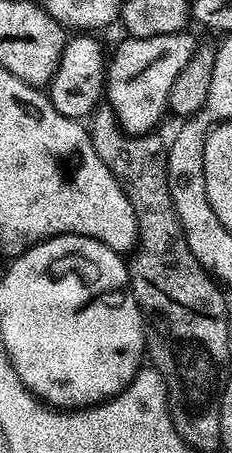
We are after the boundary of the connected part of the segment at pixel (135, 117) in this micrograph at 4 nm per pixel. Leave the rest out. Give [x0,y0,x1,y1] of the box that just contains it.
[105,30,197,135]

